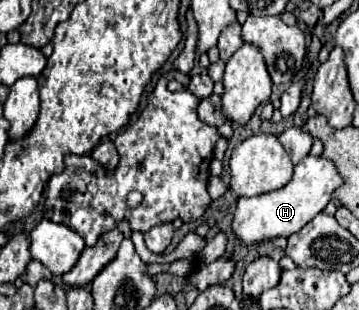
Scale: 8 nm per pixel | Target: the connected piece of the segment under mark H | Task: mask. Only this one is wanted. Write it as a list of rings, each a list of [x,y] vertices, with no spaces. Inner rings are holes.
[[[307,155],[303,161],[295,165],[293,179],[277,191],[263,193],[257,197],[241,197],[237,201],[233,231],[239,235],[243,243],[259,243],[273,237],[289,237],[297,233],[303,225],[307,225],[317,213],[321,213],[327,203],[331,201],[333,191],[343,183],[343,177],[339,175],[333,161],[325,157],[313,157]]]

